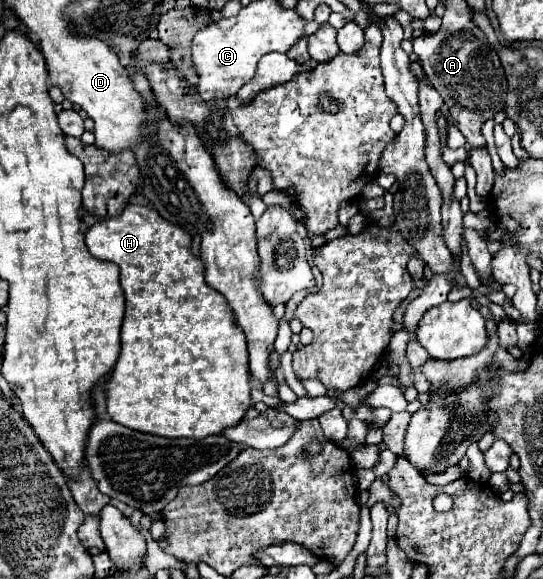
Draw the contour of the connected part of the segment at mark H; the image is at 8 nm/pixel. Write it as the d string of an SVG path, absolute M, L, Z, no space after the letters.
M127 203L125 209L115 215L115 217L107 217L103 221L97 221L93 227L87 229L85 233L85 245L89 249L89 253L95 259L101 261L111 261L119 267L121 273L121 287L125 293L125 319L123 319L123 327L121 327L121 355L117 359L117 365L113 367L113 373L109 377L109 381L105 383L105 395L107 395L107 413L109 417L119 423L125 425L133 431L141 431L141 433L151 433L151 435L161 435L161 437L193 437L193 439L203 439L207 435L217 435L221 433L225 427L233 427L241 421L243 413L251 407L251 397L249 397L249 361L247 361L247 345L245 345L245 337L243 333L239 333L239 325L235 325L235 313L231 313L225 297L211 289L205 283L205 273L203 273L203 261L199 257L195 257L189 247L191 247L191 237L179 227L173 225L169 221L165 221L155 209L143 207L143 205L133 205Z

